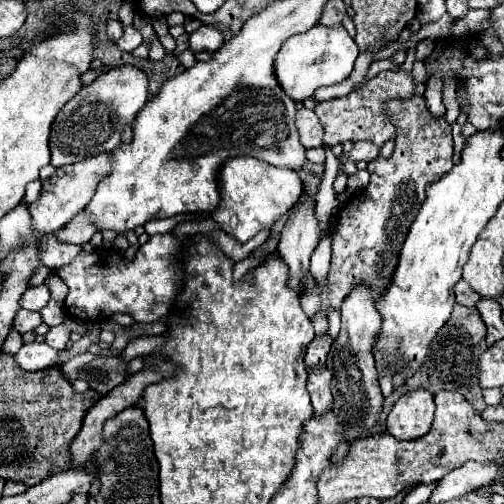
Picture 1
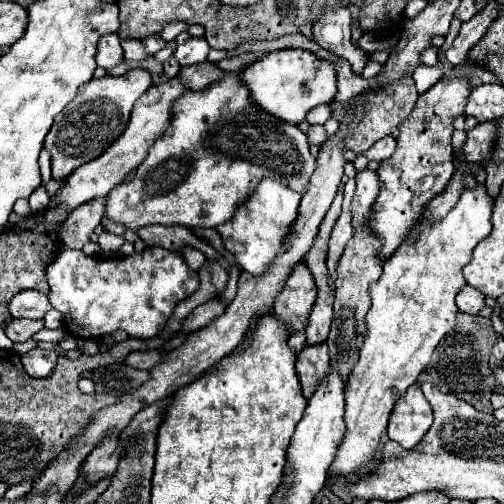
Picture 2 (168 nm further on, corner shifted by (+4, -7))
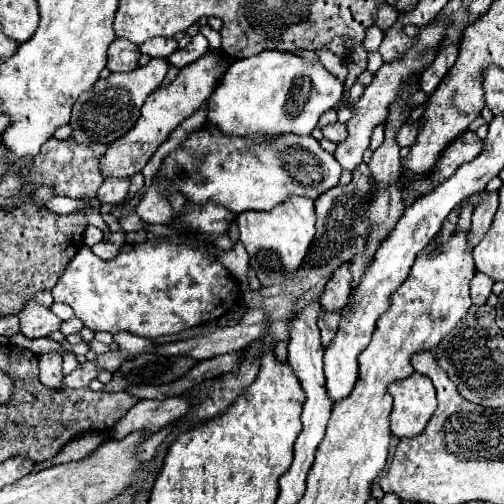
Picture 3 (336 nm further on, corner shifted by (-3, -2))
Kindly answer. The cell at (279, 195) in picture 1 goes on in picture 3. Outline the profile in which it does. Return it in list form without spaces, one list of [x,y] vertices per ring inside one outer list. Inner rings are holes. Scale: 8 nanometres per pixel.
[[[288,198],[288,202],[276,206],[270,212],[242,212],[236,218],[240,228],[240,240],[250,254],[250,268],[256,272],[262,286],[292,282],[292,276],[304,262],[308,246],[316,234],[314,202],[310,198]]]

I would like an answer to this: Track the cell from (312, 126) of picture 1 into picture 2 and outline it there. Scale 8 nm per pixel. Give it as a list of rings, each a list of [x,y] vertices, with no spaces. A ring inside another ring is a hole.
[[[311,125],[309,131],[307,131],[307,141],[309,141],[309,145],[319,145],[321,147],[327,141],[323,125]]]

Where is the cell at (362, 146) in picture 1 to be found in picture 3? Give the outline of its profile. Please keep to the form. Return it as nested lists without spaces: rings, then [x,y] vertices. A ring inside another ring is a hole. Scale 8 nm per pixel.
[[[420,120],[410,122],[410,124],[404,124],[404,126],[400,128],[400,134],[398,134],[396,140],[400,142],[400,146],[412,146],[412,144],[416,142],[418,130],[420,130]]]

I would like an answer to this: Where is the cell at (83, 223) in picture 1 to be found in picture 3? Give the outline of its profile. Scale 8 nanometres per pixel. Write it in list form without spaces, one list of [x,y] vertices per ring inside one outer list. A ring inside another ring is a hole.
[[[104,178],[104,184],[98,188],[98,200],[102,204],[120,204],[128,194],[130,178]]]

